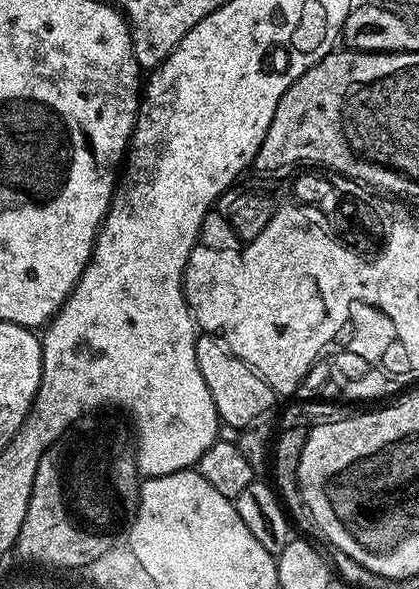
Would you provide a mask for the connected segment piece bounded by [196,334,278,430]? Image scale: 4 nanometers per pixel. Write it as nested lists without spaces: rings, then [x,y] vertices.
[[[200,334],[196,338],[196,361],[198,362],[198,370],[202,370],[202,382],[206,382],[206,390],[210,390],[210,398],[214,398],[214,406],[216,414],[220,417],[221,425],[228,424],[235,430],[243,430],[251,428],[272,408],[272,403],[278,400],[276,391],[264,381],[257,372],[246,362],[242,362],[242,358],[238,358],[233,352],[229,352],[223,343],[215,335]]]

